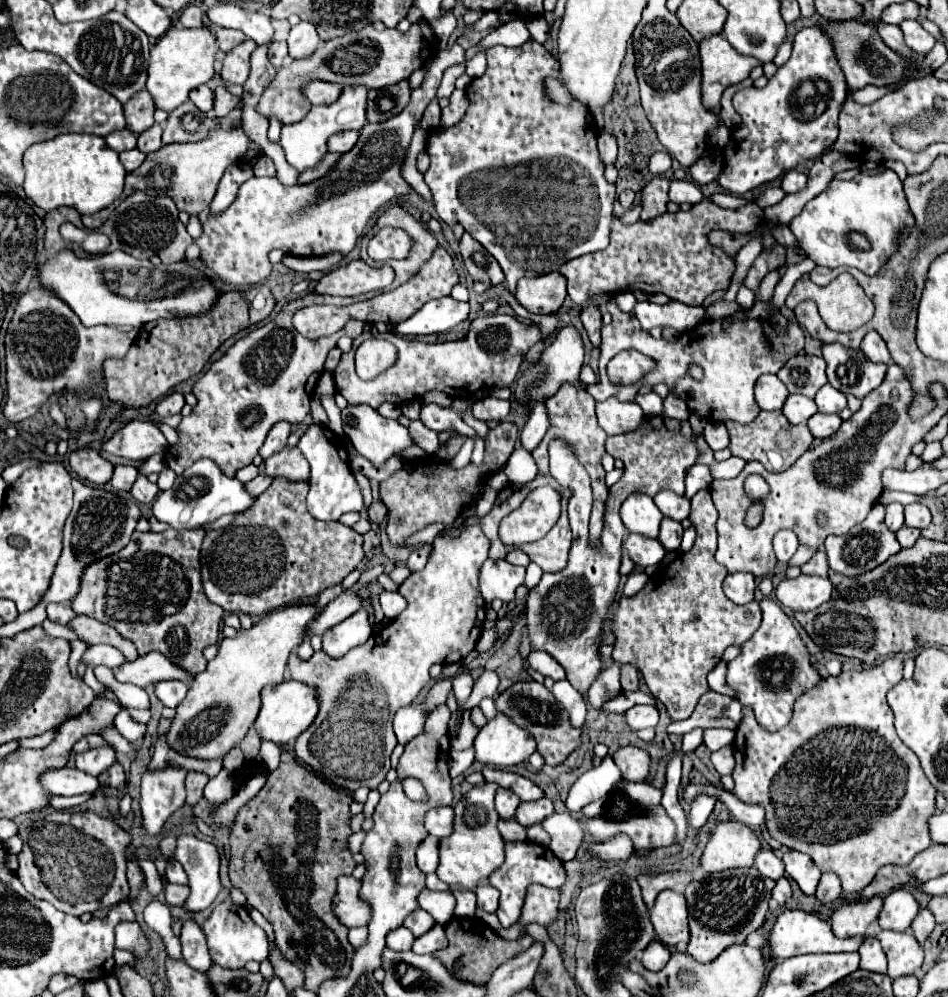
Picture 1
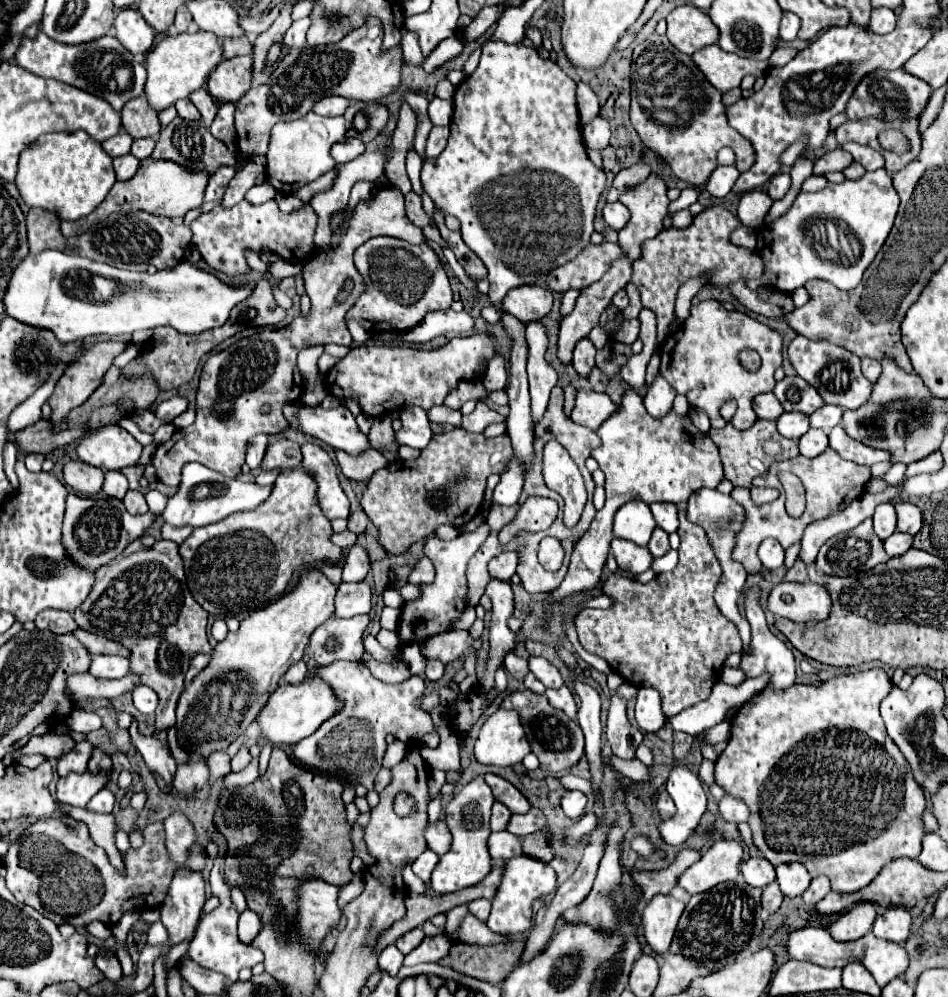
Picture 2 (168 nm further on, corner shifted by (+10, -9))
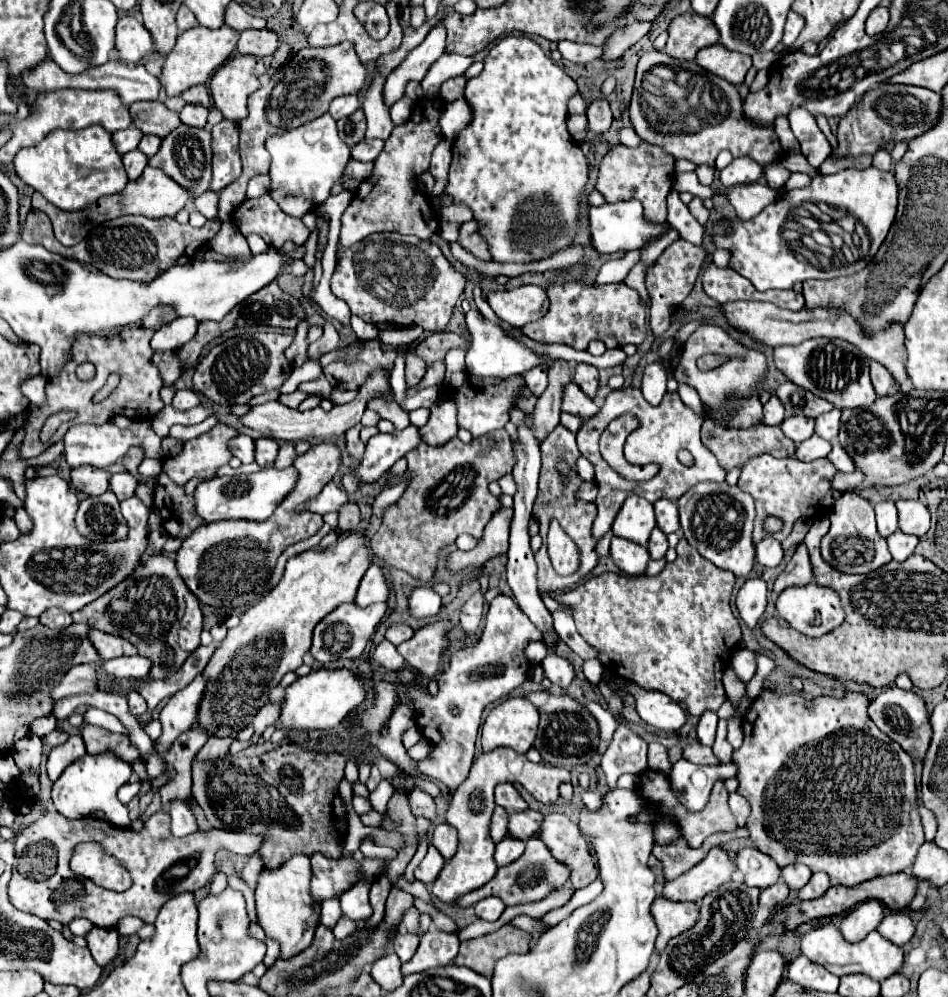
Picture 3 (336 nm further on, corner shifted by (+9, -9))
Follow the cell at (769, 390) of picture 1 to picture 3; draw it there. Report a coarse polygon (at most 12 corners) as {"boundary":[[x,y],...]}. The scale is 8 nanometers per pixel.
{"boundary":[[771,395],[763,405],[763,423],[781,425],[785,411],[781,401]]}

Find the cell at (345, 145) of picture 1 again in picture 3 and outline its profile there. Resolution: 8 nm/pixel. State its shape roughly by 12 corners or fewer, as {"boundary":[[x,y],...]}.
{"boundary":[[365,139],[353,147],[357,161],[375,161],[381,153],[381,139]]}

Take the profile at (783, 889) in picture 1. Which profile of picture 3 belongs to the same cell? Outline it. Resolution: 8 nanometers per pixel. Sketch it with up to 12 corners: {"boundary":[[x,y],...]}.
{"boundary":[[785,881],[761,891],[759,903],[763,907],[779,907],[789,887]]}

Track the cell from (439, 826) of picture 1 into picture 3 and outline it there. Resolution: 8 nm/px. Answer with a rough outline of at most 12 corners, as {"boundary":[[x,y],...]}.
{"boundary":[[435,825],[431,845],[451,859],[457,853],[457,829]]}

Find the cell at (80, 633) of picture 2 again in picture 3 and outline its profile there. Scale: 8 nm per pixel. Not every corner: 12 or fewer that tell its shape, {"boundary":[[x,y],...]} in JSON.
{"boundary":[[93,629],[89,639],[101,659],[137,655],[125,637]]}

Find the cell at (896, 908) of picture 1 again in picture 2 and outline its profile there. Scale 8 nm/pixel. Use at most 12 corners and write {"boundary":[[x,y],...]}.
{"boundary":[[888,907],[872,933],[900,943],[910,935],[906,907]]}

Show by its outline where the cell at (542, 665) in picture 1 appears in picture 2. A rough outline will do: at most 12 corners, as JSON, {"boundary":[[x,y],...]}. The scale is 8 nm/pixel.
{"boundary":[[530,657],[528,667],[540,683],[558,689],[562,675],[544,657]]}

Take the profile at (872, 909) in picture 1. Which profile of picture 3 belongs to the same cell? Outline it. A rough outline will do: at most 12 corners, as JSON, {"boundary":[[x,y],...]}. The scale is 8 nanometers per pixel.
{"boundary":[[879,901],[859,903],[839,929],[849,943],[865,939],[883,917]]}

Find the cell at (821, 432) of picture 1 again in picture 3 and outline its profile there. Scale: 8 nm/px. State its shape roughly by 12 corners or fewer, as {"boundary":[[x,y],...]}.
{"boundary":[[813,435],[803,441],[795,457],[815,461],[827,457],[831,443]]}

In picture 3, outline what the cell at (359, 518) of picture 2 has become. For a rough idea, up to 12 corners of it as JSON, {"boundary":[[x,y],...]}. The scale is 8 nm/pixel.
{"boundary":[[345,503],[339,511],[343,533],[359,527],[361,515],[355,503]]}

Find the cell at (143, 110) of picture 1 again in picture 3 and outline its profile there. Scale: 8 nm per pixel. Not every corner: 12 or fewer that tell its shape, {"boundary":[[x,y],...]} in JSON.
{"boundary":[[161,101],[129,105],[145,135],[163,139],[181,125],[179,113]]}

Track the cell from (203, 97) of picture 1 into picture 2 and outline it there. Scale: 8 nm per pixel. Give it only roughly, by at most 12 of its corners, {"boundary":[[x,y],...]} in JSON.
{"boundary":[[180,99],[176,111],[182,119],[198,121],[200,113],[196,111],[190,99]]}

